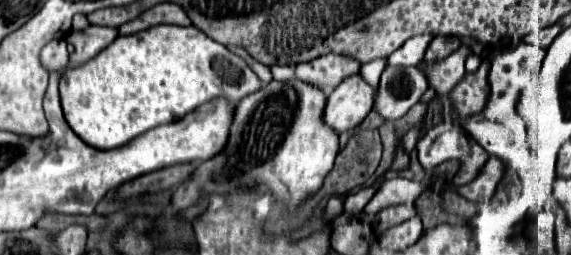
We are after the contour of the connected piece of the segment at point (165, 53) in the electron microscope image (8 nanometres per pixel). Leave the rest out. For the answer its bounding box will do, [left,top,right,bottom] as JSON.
[60,24,260,150]

